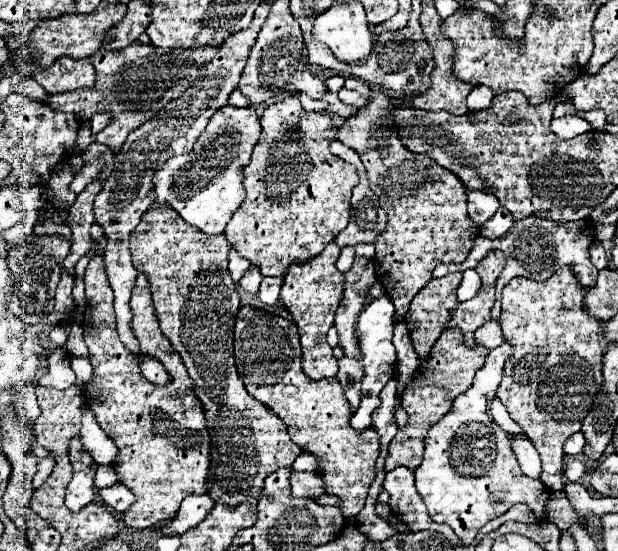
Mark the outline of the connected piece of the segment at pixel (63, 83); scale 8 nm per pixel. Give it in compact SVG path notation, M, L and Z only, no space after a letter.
M71 56L57 58L47 70L39 70L33 78L47 90L49 95L77 90L95 84L95 68L87 60L75 60Z

